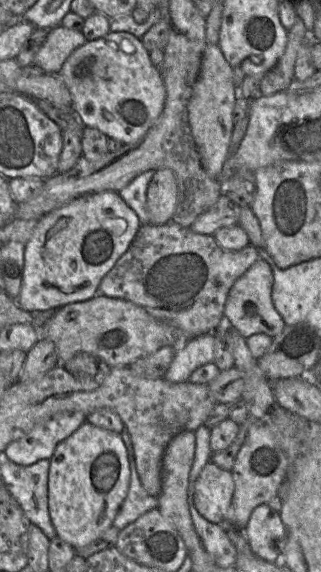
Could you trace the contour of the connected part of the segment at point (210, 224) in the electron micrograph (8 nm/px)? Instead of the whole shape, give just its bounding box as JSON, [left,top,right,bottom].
[190,194,240,235]

